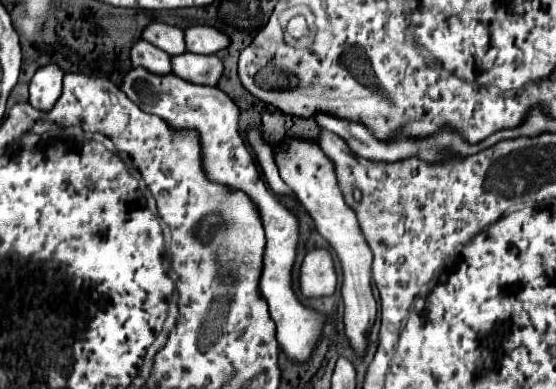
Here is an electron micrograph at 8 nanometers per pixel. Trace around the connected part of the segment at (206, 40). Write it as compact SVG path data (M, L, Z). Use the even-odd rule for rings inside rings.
M193 25L185 29L187 51L199 55L213 55L229 45L229 37L207 25Z

